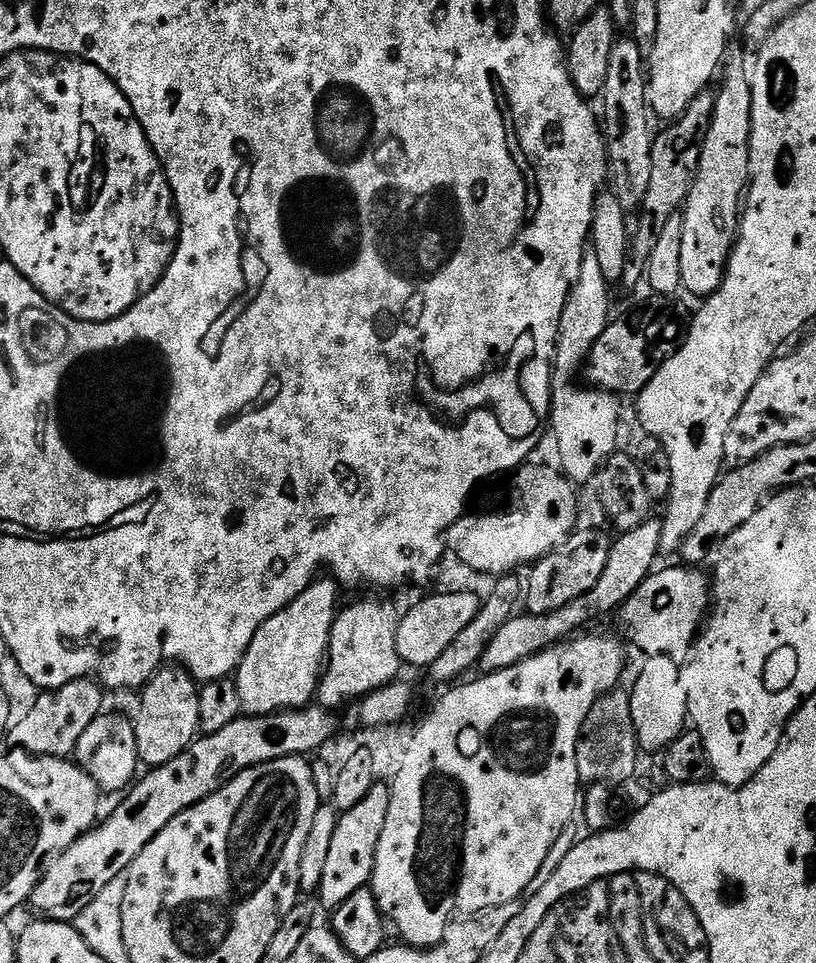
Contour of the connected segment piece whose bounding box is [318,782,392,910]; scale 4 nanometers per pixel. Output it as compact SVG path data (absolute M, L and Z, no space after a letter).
M377 782L370 794L366 794L366 798L355 801L351 805L352 809L339 817L318 891L318 899L328 910L340 908L359 888L369 887L376 861L378 838L382 838L382 826L390 810L391 797L391 787L387 783Z

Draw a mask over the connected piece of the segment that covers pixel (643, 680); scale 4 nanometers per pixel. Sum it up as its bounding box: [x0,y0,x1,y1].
[630,656,689,754]

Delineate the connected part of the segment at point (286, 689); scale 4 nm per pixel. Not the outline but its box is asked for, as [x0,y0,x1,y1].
[234,579,338,718]

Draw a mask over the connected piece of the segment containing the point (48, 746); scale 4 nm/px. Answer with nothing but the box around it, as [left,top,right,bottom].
[6,679,105,758]

